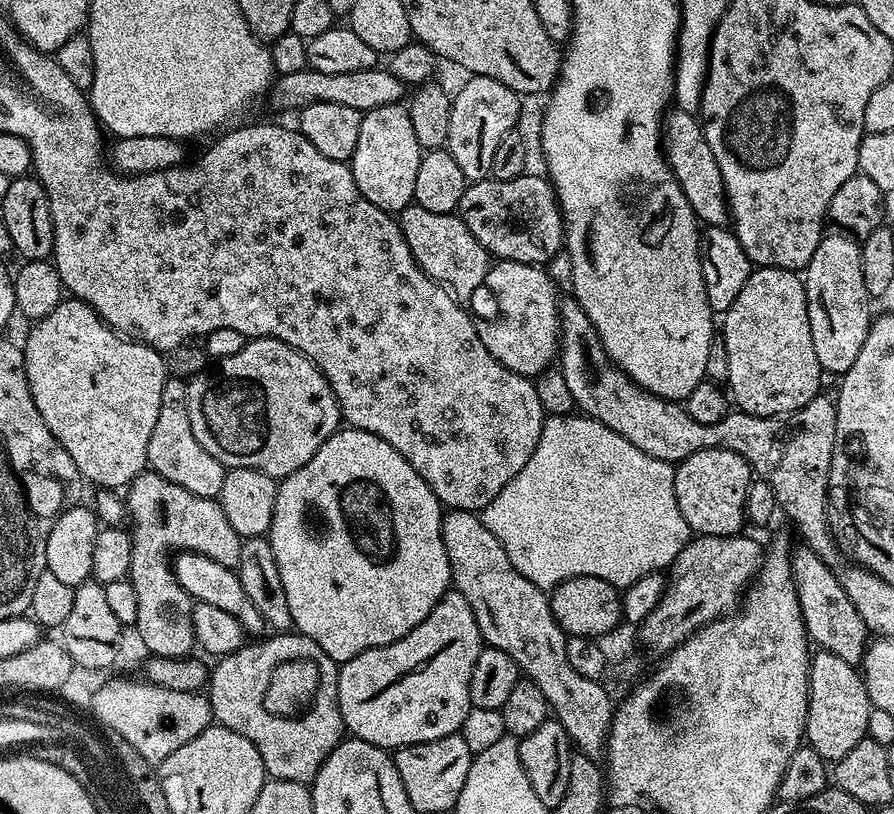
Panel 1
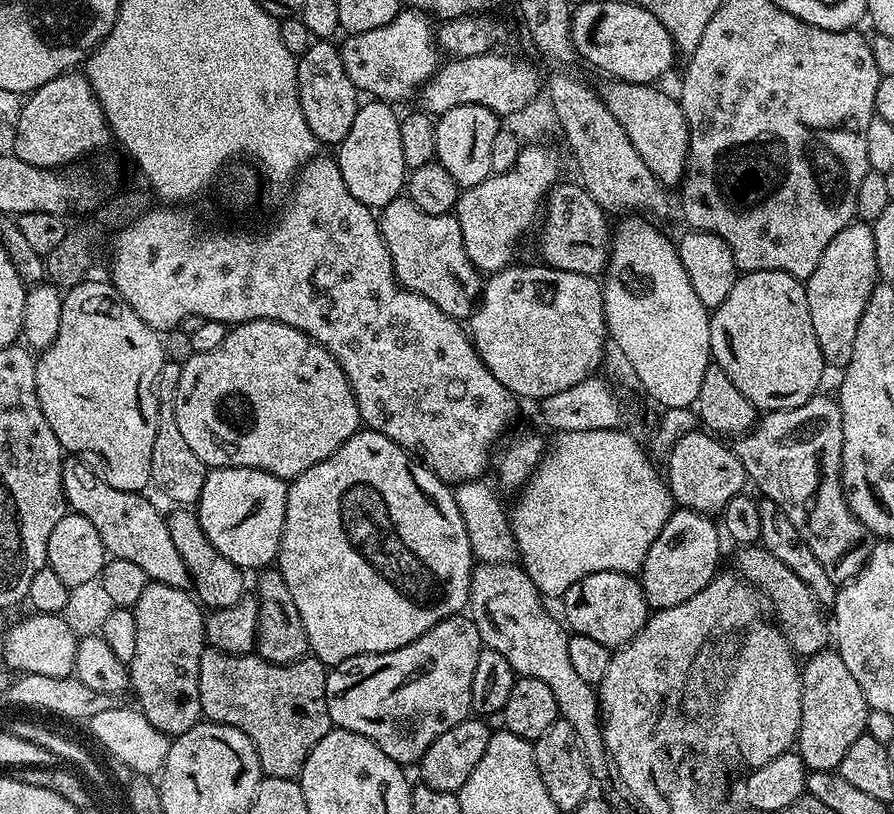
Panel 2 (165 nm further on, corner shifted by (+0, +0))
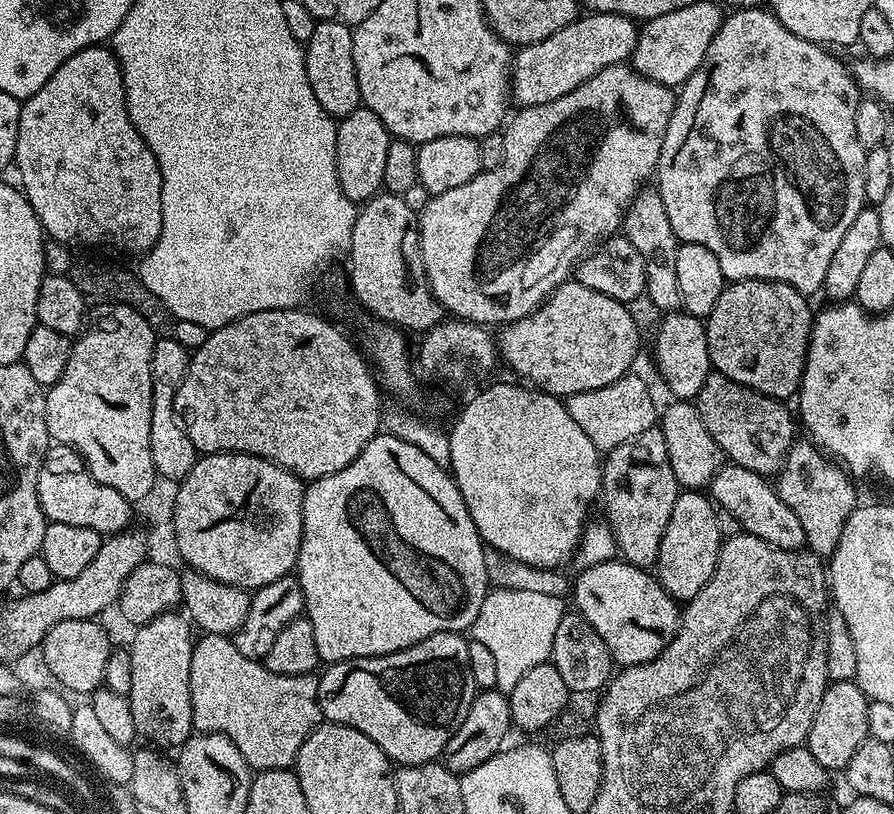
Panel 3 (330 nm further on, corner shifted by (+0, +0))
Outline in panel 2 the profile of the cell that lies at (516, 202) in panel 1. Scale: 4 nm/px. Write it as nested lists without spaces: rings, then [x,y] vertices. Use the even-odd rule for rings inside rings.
[[[557,183],[556,187],[548,193],[542,208],[542,223],[539,225],[539,228],[541,227],[539,259],[550,268],[599,277],[608,267],[609,217],[604,209],[598,206],[598,202],[590,198],[583,184],[564,183]]]

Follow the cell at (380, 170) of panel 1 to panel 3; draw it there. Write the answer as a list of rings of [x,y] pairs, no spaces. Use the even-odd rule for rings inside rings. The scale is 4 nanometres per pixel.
[[[363,106],[355,108],[336,126],[336,165],[338,182],[353,202],[367,202],[383,189],[382,173],[386,167],[386,150],[390,137],[382,118]]]

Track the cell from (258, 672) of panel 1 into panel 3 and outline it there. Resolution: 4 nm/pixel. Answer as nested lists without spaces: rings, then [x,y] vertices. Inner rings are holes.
[[[213,632],[201,635],[192,645],[192,657],[190,658],[190,698],[192,699],[192,727],[197,733],[217,732],[226,738],[230,738],[230,742],[234,742],[234,746],[238,746],[238,754],[242,754],[242,758],[246,758],[248,767],[256,772],[265,772],[266,770],[278,770],[279,768],[291,769],[296,762],[298,750],[302,750],[302,742],[306,742],[306,738],[315,728],[320,727],[322,723],[322,713],[320,710],[320,682],[315,675],[306,676],[287,676],[286,674],[274,674],[274,670],[270,670],[263,662],[246,658],[246,654],[242,654],[242,650],[238,650],[238,646],[229,637],[219,636]]]

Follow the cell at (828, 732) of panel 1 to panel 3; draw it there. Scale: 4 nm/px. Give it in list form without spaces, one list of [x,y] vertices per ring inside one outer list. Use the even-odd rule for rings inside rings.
[[[838,680],[829,683],[822,694],[822,702],[818,702],[818,710],[814,714],[814,722],[808,731],[806,746],[823,768],[843,770],[854,758],[854,750],[862,746],[868,735],[868,702],[864,691],[856,685],[855,680]]]

